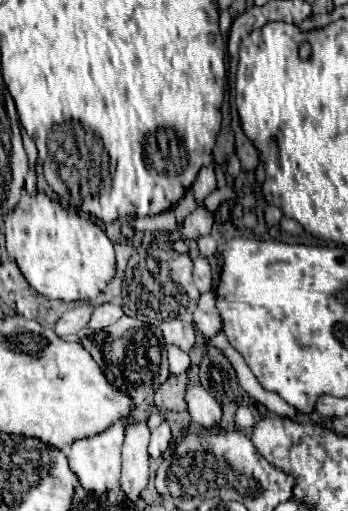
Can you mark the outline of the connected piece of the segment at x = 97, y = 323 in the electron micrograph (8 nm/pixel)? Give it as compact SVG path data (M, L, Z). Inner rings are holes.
M107 302L107 304L101 304L101 306L97 306L97 308L95 308L95 312L93 312L93 316L91 316L89 326L91 326L93 330L101 330L101 328L105 328L105 326L113 324L115 320L119 320L121 316L123 316L121 306Z

